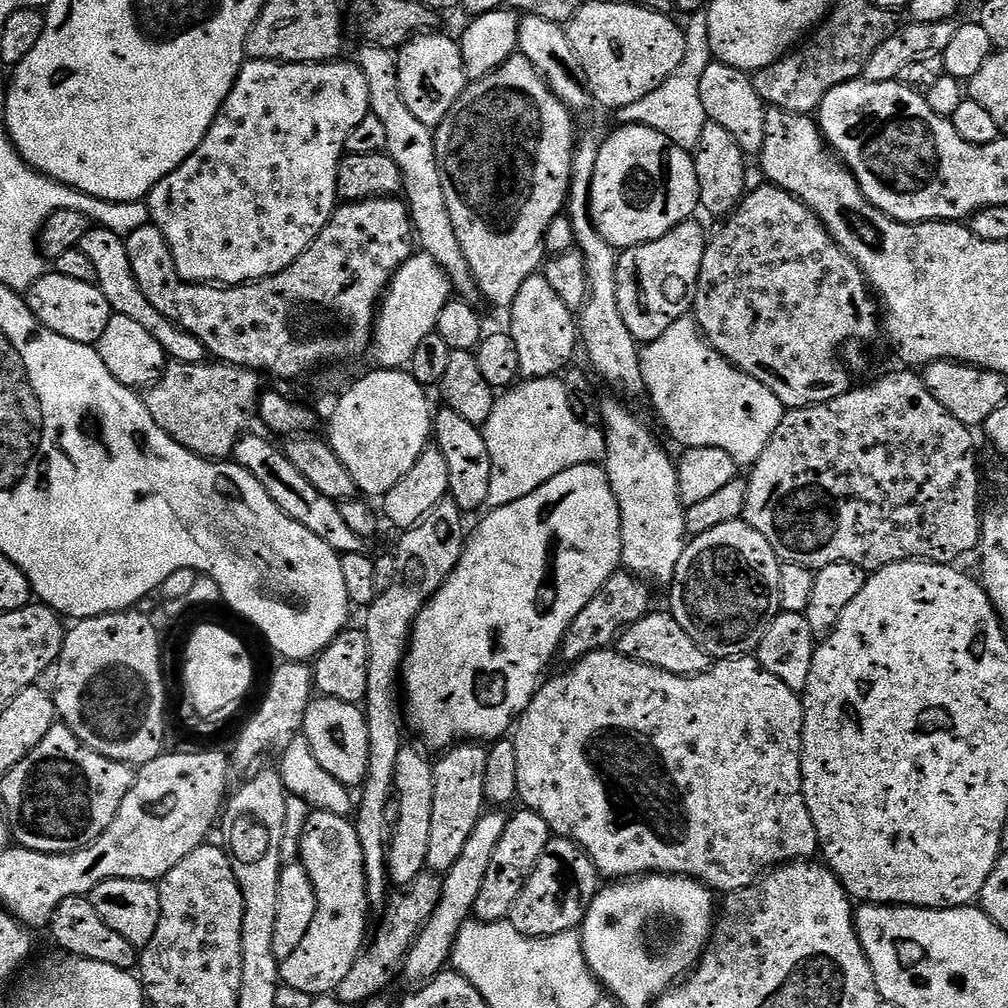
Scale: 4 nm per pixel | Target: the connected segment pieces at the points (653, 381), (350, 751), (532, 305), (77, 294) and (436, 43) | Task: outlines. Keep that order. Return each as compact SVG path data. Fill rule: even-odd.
M684 317L674 322L670 329L654 342L643 345L640 349L640 365L644 371L644 390L647 399L652 399L656 403L656 412L660 415L660 420L664 423L664 428L677 440L678 443L684 444L685 449L690 448L713 448L714 450L726 450L726 454L730 454L730 458L734 458L737 466L751 466L756 463L758 457L762 454L762 450L766 450L766 442L770 442L770 438L774 438L774 430L778 430L778 422L782 422L785 414L785 406L782 402L778 402L778 398L774 398L774 394L766 387L762 386L762 382L758 382L758 378L750 378L750 374L746 374L740 368L736 368L722 354L718 354L718 350L714 350L711 344L700 335L700 328L697 327L695 319Z
M317 695L306 710L306 718L302 735L310 742L310 750L314 750L314 758L338 782L342 782L349 790L363 785L368 778L368 751L370 738L368 737L368 719L364 717L363 707L342 702L338 698Z
M543 274L526 278L518 298L510 309L514 346L518 346L518 366L524 380L541 380L563 373L573 363L572 355L578 352L578 320L571 310L554 294L550 282Z
M54 270L45 271L35 280L26 293L26 299L34 318L38 318L46 330L54 330L54 334L62 334L62 338L70 338L70 342L79 344L95 346L114 314L110 302L106 302L106 294L102 294L97 284L78 282Z
M433 30L414 36L396 52L402 102L406 102L410 114L414 114L418 122L433 130L442 123L446 114L450 114L454 102L458 102L458 98L470 83L462 62L459 43L442 33L443 31Z

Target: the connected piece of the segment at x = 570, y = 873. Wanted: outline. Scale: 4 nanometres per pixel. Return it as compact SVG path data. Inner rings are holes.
M554 838L542 850L538 866L534 866L522 894L518 894L510 923L523 936L553 936L579 929L598 891L596 880L594 862L579 846L573 840Z

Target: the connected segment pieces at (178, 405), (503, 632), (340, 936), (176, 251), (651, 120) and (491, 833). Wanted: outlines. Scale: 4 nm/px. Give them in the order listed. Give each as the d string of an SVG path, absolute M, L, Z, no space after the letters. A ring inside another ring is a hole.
M205 362L202 364L169 363L155 384L143 393L142 399L150 418L174 438L186 450L198 454L203 460L224 462L236 451L240 437L249 431L248 428L258 416L258 405L262 395L261 377L250 368L239 368L223 362Z
M599 464L573 466L570 470L562 470L558 478L550 478L550 482L540 484L538 490L534 490L534 494L526 494L526 498L509 500L496 507L500 508L494 509L473 532L471 529L458 566L454 566L450 578L446 578L444 585L432 595L430 602L418 614L412 627L412 634L408 642L408 655L404 658L402 669L402 712L406 717L407 727L413 728L425 740L423 743L429 749L447 750L460 741L495 742L507 737L513 731L520 715L526 710L526 706L530 706L536 689L542 683L542 677L545 675L543 672L547 670L548 663L552 659L554 661L557 659L570 622L574 622L574 618L582 614L586 602L590 602L590 598L594 598L594 594L602 590L604 583L616 573L622 564L618 502L614 498L614 490L608 481L607 472Z
M315 810L309 811L307 814L309 815L308 821L305 822L304 829L300 832L300 856L298 856L298 860L299 863L304 865L306 874L310 874L310 882L314 882L314 894L318 898L318 910L314 910L314 922L310 922L310 930L306 930L306 938L302 938L302 942L298 945L298 950L294 950L294 954L290 954L290 958L280 961L280 979L283 987L302 990L302 994L310 994L314 998L320 998L320 996L326 995L327 992L328 995L335 993L336 987L342 982L342 978L346 978L346 974L350 974L350 966L354 966L354 962L364 951L366 937L370 932L370 924L368 928L370 901L366 890L366 866L362 858L362 842L358 842L355 823L349 817L339 816L338 814L326 814Z
M248 60L240 68L238 78L226 98L226 102L218 110L206 138L202 138L202 146L174 170L146 197L148 215L151 223L166 238L172 251L174 266L183 280L192 284L214 284L231 286L234 284L251 284L267 276L277 276L286 266L294 263L307 248L322 234L322 230L330 222L330 218L338 207L338 166L346 155L346 138L350 138L350 130L362 122L370 114L370 86L366 86L366 74L362 74L359 64L349 62L325 62L322 64L281 64L278 60Z
M707 11L693 12L687 20L684 28L686 54L678 70L674 70L658 90L650 90L646 98L638 98L638 102L630 102L630 106L615 109L614 116L617 125L641 124L650 130L658 130L658 134L666 134L666 138L678 146L694 150L698 146L698 138L702 138L702 126L710 123L706 110L702 110L702 74L706 74L706 68L714 63L714 57Z
M488 810L478 818L478 826L474 826L470 833L470 839L466 842L458 862L454 862L454 866L450 866L450 870L443 873L442 898L434 914L430 914L420 936L412 943L412 949L404 962L403 979L427 982L445 971L446 965L451 961L454 944L462 926L473 919L478 894L482 890L482 882L486 879L486 869L490 867L490 861L494 858L494 850L502 839L502 834L506 834L508 818L509 813L504 810Z

